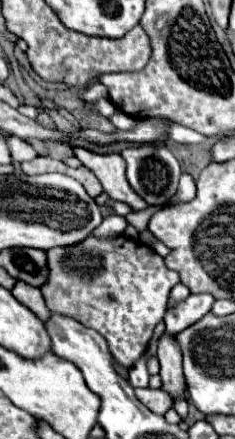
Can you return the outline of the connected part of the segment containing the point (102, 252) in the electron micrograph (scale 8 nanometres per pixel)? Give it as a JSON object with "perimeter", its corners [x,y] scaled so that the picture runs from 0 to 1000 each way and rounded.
{"perimeter":[[[387,533],[370,551],[345,551],[336,560],[209,569],[200,592],[217,615],[217,638],[200,638],[191,656],[174,651],[200,702],[217,711],[302,720],[336,729],[353,743],[413,752],[455,774],[481,815],[515,834],[557,838],[583,825],[583,815],[617,802],[626,779],[651,770],[660,743],[694,729],[719,665],[762,642],[762,624],[711,615],[702,597],[643,560],[566,551],[540,538],[498,538],[481,547],[421,547]]]}

